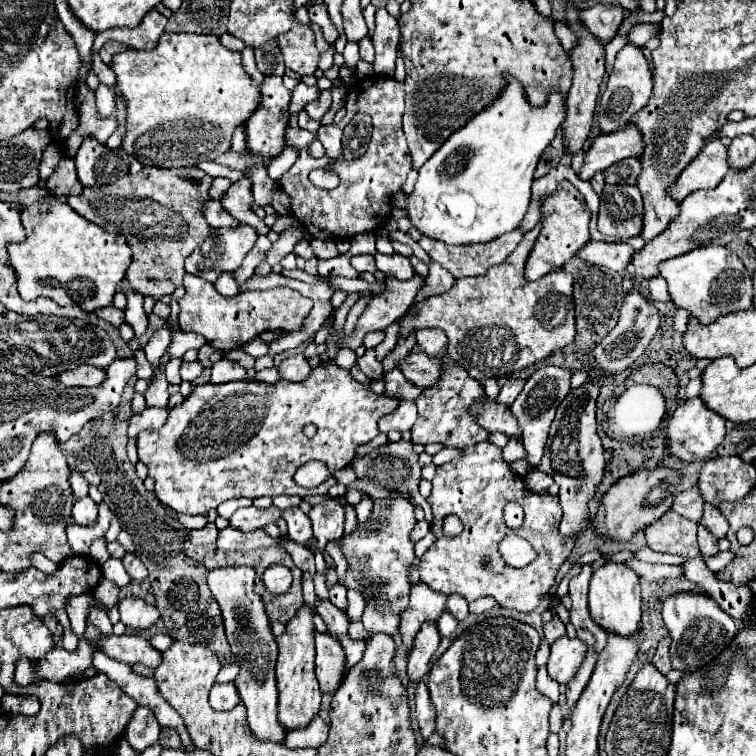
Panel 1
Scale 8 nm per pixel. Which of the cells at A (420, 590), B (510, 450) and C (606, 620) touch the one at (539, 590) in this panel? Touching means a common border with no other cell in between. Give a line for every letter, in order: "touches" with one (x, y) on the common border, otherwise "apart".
A: touches (433, 590)
B: touches (503, 457)
C: apart

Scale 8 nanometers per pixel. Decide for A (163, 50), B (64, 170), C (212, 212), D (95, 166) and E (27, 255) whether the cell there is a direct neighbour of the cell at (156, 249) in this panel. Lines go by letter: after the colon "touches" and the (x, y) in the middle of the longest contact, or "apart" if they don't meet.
A: touches (170, 167)
B: touches (75, 195)
C: touches (204, 216)
D: touches (107, 183)
E: touches (105, 230)

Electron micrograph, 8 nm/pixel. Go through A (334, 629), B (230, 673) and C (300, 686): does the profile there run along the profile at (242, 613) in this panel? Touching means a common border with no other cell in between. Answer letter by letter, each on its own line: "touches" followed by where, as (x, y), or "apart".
A: apart
B: touches (239, 669)
C: touches (276, 686)

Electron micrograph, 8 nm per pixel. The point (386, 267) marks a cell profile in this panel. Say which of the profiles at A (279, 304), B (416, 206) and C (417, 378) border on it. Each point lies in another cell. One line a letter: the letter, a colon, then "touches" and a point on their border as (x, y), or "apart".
A: apart
B: apart
C: apart

